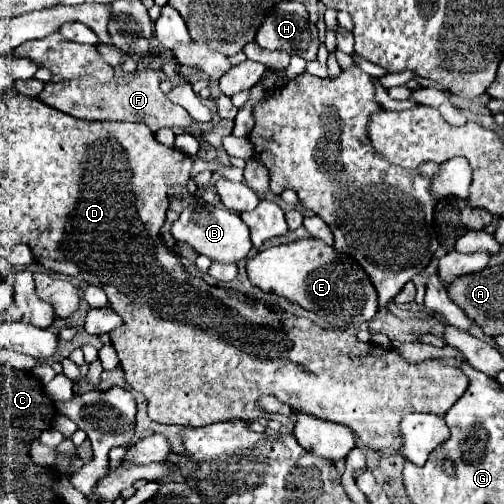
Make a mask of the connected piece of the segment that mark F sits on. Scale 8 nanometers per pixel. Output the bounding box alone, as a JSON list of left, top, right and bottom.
[38,70,192,134]

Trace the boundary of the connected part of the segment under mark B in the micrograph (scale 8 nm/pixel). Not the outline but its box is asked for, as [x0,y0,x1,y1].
[172,202,252,264]

